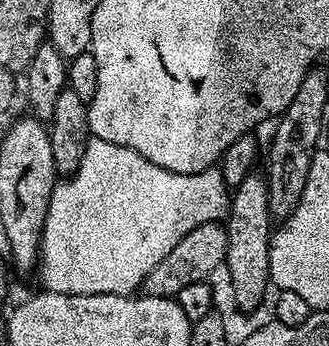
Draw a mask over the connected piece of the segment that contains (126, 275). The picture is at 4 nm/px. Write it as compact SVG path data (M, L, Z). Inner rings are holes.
M97 138L88 141L80 166L63 180L66 180L63 184L61 181L54 185L42 227L41 287L47 292L73 296L137 293L152 266L159 264L184 234L196 230L201 224L221 221L230 206L228 186L217 167L196 174L176 174L148 162L148 158L136 154L131 148Z

